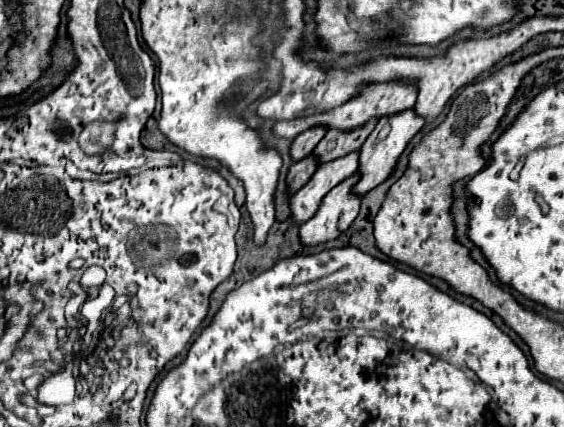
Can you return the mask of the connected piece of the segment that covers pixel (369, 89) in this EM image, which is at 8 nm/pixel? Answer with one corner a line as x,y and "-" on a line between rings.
388,80
388,82
368,82
358,86
358,92
346,100
344,104
314,114
314,116
306,116
306,118
294,118
294,120
282,120
274,126
278,136
286,136
286,138
294,138
296,134
300,134
302,130
314,126
314,124
326,124
330,128
340,128
340,130
352,130
354,126
362,126
366,120
374,118
374,116
386,116
386,114
394,114
394,112
402,112
406,108
412,108
416,104
416,96
418,96
418,86
414,84
414,80

